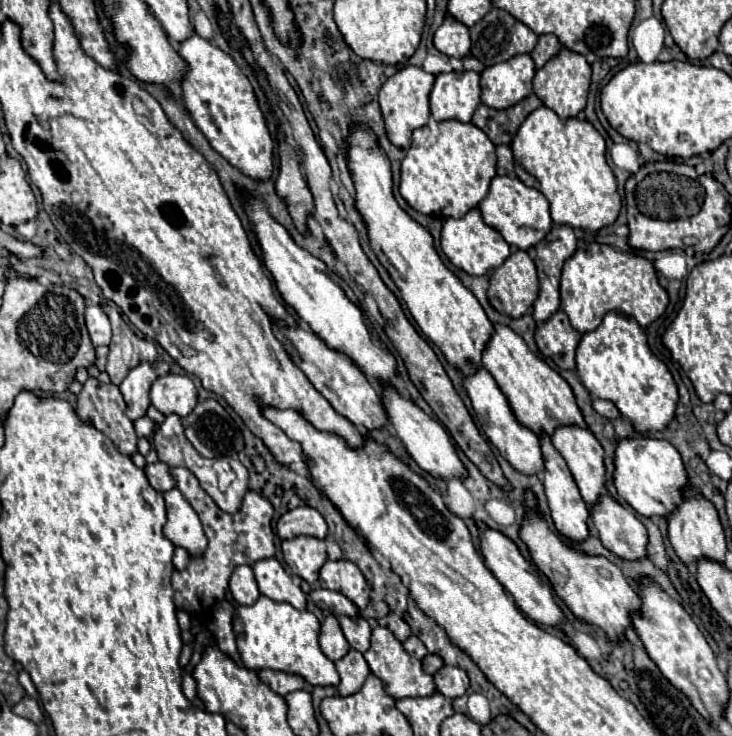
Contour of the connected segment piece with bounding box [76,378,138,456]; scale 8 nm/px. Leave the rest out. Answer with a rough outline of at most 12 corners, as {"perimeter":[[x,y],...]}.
{"perimeter":[[84,382],[76,412],[122,454],[138,436],[114,384]]}

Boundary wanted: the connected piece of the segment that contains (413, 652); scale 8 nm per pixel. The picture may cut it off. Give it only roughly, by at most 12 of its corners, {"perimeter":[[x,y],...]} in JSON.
{"perimeter":[[410,636],[404,648],[414,658],[424,658],[428,654],[422,640]]}

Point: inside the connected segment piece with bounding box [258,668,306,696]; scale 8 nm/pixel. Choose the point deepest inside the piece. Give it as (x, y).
(282, 683)

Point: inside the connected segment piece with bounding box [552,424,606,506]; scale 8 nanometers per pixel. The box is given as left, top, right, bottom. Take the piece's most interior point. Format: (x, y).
(583, 454)

